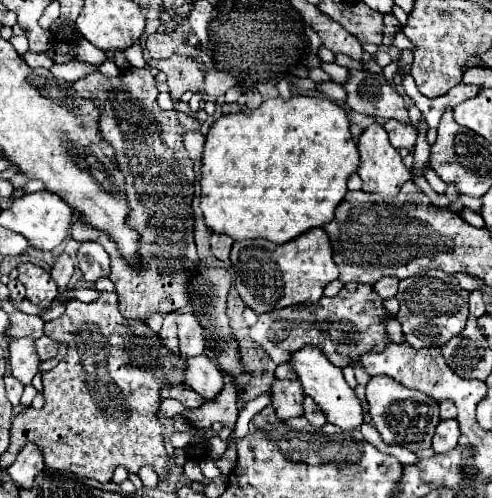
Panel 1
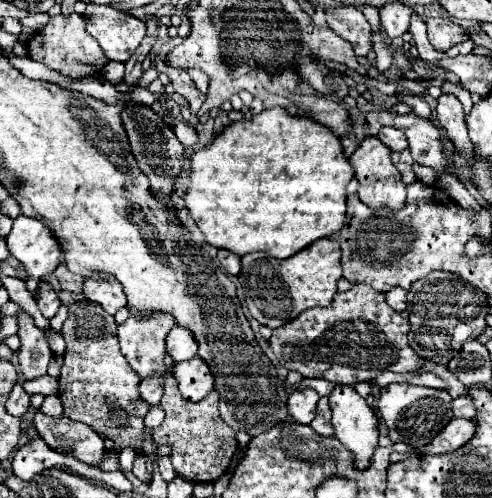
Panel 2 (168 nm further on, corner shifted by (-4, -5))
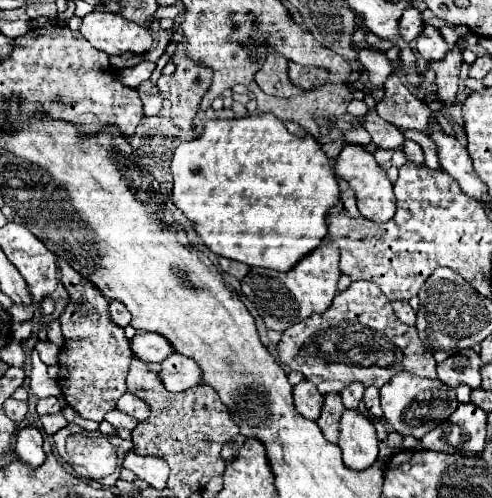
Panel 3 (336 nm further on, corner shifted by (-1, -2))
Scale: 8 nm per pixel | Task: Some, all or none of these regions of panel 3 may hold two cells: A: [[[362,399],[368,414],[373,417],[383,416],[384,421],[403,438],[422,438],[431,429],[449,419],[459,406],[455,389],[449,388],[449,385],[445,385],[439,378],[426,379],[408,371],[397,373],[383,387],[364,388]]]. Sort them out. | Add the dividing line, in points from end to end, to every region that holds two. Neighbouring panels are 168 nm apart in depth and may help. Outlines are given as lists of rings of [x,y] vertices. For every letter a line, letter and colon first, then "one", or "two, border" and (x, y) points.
A: two, border (380, 388), (379, 404), (383, 415)

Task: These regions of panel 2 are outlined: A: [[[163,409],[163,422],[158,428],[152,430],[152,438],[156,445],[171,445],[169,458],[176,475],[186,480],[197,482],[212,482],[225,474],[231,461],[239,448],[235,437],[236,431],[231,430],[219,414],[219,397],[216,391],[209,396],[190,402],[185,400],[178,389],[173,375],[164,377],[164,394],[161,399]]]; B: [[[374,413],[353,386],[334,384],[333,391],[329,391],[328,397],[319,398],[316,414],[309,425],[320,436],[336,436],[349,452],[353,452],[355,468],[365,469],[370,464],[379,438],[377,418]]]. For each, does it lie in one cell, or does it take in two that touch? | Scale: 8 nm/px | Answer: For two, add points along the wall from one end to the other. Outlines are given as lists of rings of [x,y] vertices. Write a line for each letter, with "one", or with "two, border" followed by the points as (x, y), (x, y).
A: one
B: two, border (327, 397), (330, 416), (333, 435)

